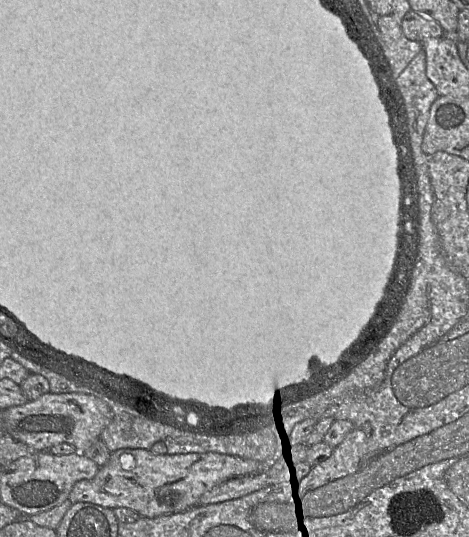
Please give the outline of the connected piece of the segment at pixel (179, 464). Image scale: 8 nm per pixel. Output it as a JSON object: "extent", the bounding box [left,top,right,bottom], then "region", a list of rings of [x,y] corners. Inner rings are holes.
{"extent":[68,449,247,518],"region":[[[119,449],[111,454],[109,461],[99,468],[91,479],[76,483],[68,501],[92,503],[104,508],[129,508],[141,517],[155,518],[185,512],[198,505],[200,498],[227,480],[247,475],[247,459],[218,453],[191,453],[176,455],[156,455],[145,449]]]}

